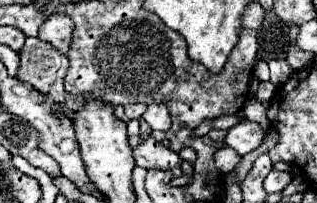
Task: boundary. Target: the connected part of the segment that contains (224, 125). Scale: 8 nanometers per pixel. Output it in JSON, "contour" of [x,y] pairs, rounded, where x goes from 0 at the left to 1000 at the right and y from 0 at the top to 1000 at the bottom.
{"contour":[[[741,562],[741,567],[703,567],[697,576],[678,581],[672,591],[672,635],[691,640],[719,640],[729,626],[748,616],[773,581],[767,567]]]}

